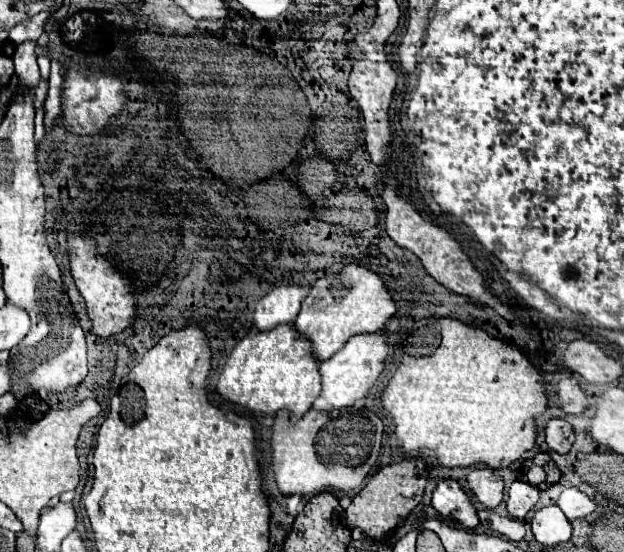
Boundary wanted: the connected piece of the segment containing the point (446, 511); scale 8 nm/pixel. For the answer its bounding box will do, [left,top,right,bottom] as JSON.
[432,481,480,529]

